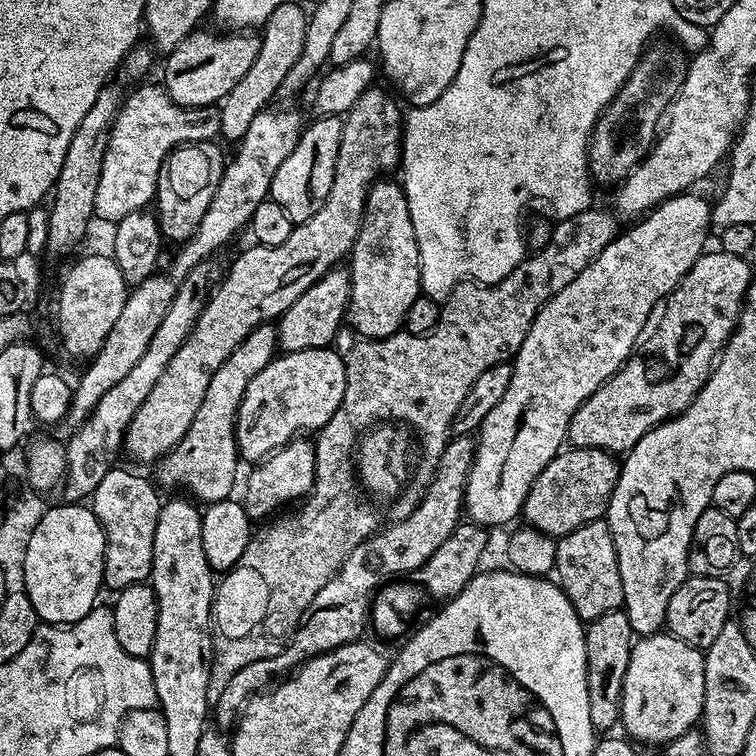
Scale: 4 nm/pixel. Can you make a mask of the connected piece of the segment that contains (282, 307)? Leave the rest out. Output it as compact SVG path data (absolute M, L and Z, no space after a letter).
M379 86L367 88L362 98L358 98L358 102L354 102L354 106L343 117L338 162L334 166L334 182L330 182L330 194L326 194L326 202L322 202L322 210L318 210L314 218L306 218L306 222L295 225L290 238L286 238L286 242L278 246L262 246L261 244L251 246L252 248L246 249L229 268L226 268L222 279L209 295L202 314L192 328L191 334L186 338L186 342L182 342L178 354L170 358L170 366L166 366L162 378L158 378L154 390L146 394L146 402L138 406L138 414L134 414L124 435L123 451L125 453L129 452L134 459L151 465L163 458L171 448L178 446L186 430L190 430L190 422L194 422L198 414L198 406L202 406L206 398L206 386L210 386L210 378L220 369L222 362L226 362L226 358L234 354L234 350L240 347L241 342L259 324L279 321L282 313L290 310L290 306L294 306L294 302L298 302L298 298L302 298L302 294L306 294L306 290L310 290L310 286L314 286L314 282L318 282L322 274L337 267L343 261L340 259L343 256L345 259L351 253L354 242L358 238L368 192L377 180L391 173L388 171L395 164L397 167L401 163L403 139L404 116L402 108L400 112L399 106L396 105L395 98L390 93L383 92Z

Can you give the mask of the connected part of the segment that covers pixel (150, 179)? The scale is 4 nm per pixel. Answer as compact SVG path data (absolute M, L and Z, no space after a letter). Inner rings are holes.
M156 82L156 84L144 84L141 83L139 86L141 88L136 88L133 92L129 91L127 95L124 97L124 103L120 105L120 112L114 118L114 122L112 123L112 129L110 130L110 138L108 139L108 145L106 146L106 158L102 158L102 178L98 178L98 195L94 197L94 210L96 211L95 219L97 221L100 220L109 220L109 222L115 222L117 220L121 220L122 218L126 218L126 214L134 214L134 210L138 210L139 208L148 208L149 205L153 203L156 199L156 183L158 182L158 178L160 177L160 167L164 165L164 160L167 158L170 153L172 153L173 148L179 148L181 144L194 144L198 140L211 140L215 141L217 137L220 136L220 110L219 107L209 106L206 108L183 108L182 106L178 106L172 99L170 98L170 94L164 89L163 83Z

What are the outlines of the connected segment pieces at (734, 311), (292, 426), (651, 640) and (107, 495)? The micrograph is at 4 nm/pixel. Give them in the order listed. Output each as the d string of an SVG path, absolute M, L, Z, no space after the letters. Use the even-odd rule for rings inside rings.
M719 250L705 251L696 259L663 305L664 317L656 333L652 337L649 335L628 357L628 361L601 388L594 390L594 394L590 394L590 398L586 398L586 402L582 402L570 418L567 443L571 447L604 448L613 454L624 454L656 424L686 411L712 373L720 349L736 329L740 309L748 295L748 282L754 276L754 272L748 269L748 262L745 257Z
M329 346L285 352L254 374L236 415L236 450L241 461L259 462L301 434L315 433L330 422L346 390L346 360L334 349Z
M664 630L652 636L639 637L633 643L630 662L626 666L626 678L622 682L620 724L629 732L627 735L633 741L641 740L644 744L663 746L669 744L674 738L678 738L678 734L686 734L686 730L697 727L703 711L704 652Z
M114 466L98 482L90 497L92 514L98 518L104 554L102 557L102 584L105 589L119 590L126 586L143 584L151 577L154 562L154 526L162 503L161 493L151 479Z

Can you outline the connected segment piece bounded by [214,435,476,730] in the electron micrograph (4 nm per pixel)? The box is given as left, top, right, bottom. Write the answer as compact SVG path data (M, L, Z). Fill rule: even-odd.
M453 435L449 439L448 445L444 447L440 455L436 473L424 491L424 496L416 504L416 509L406 518L391 521L380 531L375 532L372 536L367 536L358 546L354 546L354 550L346 558L346 562L342 562L342 566L336 571L334 578L330 578L330 582L326 582L326 586L322 586L322 590L318 590L318 594L314 594L314 602L310 602L310 606L304 611L300 627L296 629L292 639L288 641L288 645L278 655L274 658L266 658L262 662L250 662L250 666L242 666L242 670L238 670L232 675L228 689L214 704L214 720L221 724L217 724L221 729L228 730L235 725L238 713L243 709L250 694L259 694L269 686L275 685L281 678L287 677L289 673L299 668L305 660L321 656L323 652L329 652L338 646L357 643L363 637L360 635L363 634L364 628L366 632L366 625L370 620L372 597L375 596L376 591L393 578L403 578L409 572L418 570L418 566L422 566L422 562L426 562L426 558L430 558L430 554L434 554L434 550L438 550L438 546L442 546L442 542L446 542L446 538L450 538L456 525L461 523L464 512L464 491L475 453L476 442L471 435Z

